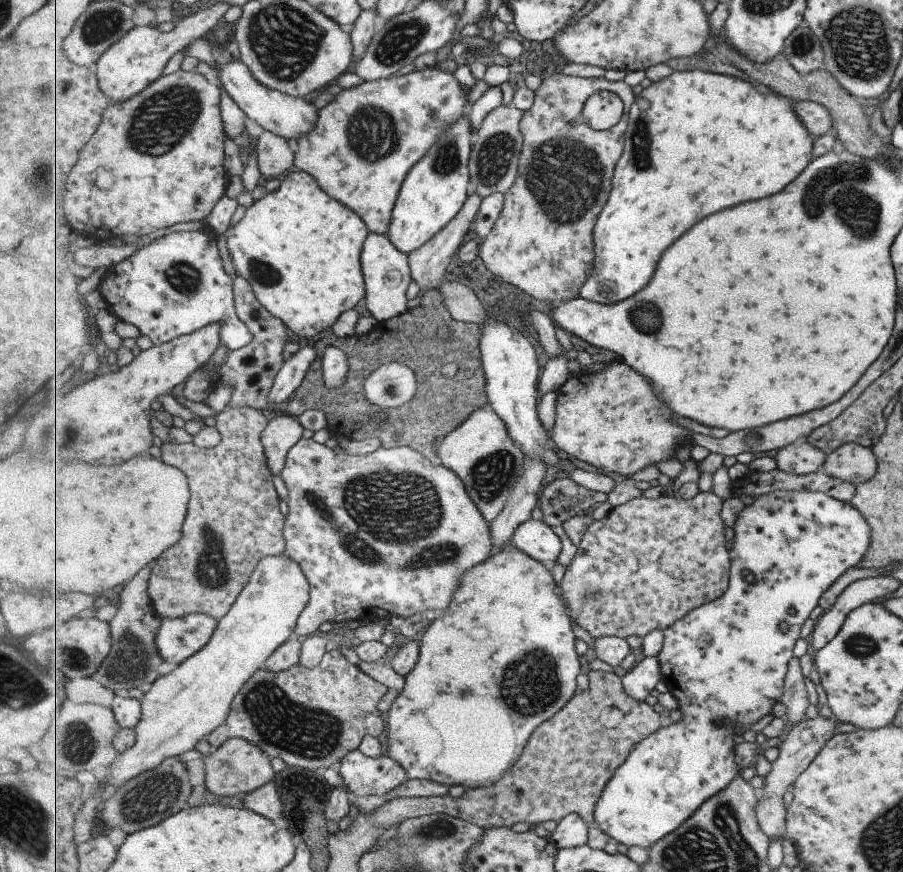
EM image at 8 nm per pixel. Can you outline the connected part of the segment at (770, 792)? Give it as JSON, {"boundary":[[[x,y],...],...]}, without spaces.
{"boundary":[[[820,715],[813,719],[801,721],[791,729],[786,739],[781,743],[780,755],[775,762],[772,762],[772,769],[764,778],[764,787],[759,792],[759,804],[757,804],[759,824],[761,824],[765,834],[770,837],[770,840],[788,838],[786,834],[788,808],[785,806],[785,794],[793,789],[797,778],[809,768],[813,759],[819,754],[821,747],[837,734],[835,730],[837,721],[835,721],[831,722],[830,718]]]}

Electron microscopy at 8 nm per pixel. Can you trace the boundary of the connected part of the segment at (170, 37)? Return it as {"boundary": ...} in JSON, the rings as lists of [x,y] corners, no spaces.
{"boundary":[[[218,2],[209,9],[198,10],[195,14],[185,17],[174,26],[172,31],[167,32],[149,26],[133,28],[96,62],[97,80],[101,90],[109,96],[112,103],[127,102],[137,94],[141,94],[164,75],[165,67],[175,54],[183,51],[203,34],[208,34],[209,30],[211,31],[213,26],[232,9],[233,7],[227,2]]]}

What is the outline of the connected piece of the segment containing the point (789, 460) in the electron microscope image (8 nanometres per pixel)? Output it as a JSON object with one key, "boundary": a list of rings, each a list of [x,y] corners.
{"boundary":[[[806,439],[777,451],[778,467],[789,474],[807,475],[822,468],[825,455]]]}

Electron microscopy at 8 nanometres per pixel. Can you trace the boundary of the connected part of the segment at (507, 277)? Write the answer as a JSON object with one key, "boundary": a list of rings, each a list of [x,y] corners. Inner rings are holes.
{"boundary":[[[557,71],[547,72],[542,74],[534,105],[524,111],[520,124],[524,136],[520,171],[515,184],[505,194],[499,220],[495,222],[489,236],[479,241],[479,254],[487,269],[535,300],[545,301],[554,307],[561,302],[579,298],[581,286],[589,280],[589,274],[595,268],[595,222],[607,204],[613,172],[623,154],[629,112],[636,99],[632,87],[623,80],[609,81],[604,77],[586,78],[568,76]],[[601,91],[613,91],[621,96],[625,111],[617,126],[603,128],[602,131],[583,122],[583,108],[587,100]]]}

